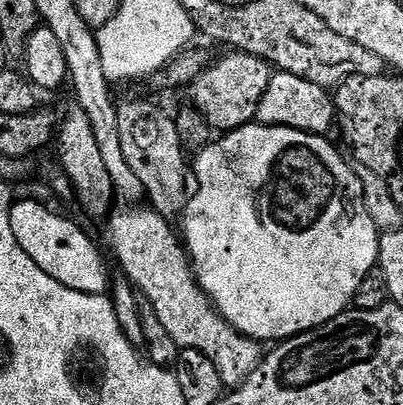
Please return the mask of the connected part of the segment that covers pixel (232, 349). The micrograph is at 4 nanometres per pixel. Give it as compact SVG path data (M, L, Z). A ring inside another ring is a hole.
M151 207L122 208L119 213L114 211L109 214L110 226L106 229L110 236L110 249L122 264L121 272L141 294L145 304L156 311L156 319L160 319L168 335L176 339L179 350L191 349L200 351L200 355L208 355L216 371L220 371L223 386L241 385L244 379L248 379L248 375L252 375L264 356L263 350L258 350L261 349L259 342L242 336L240 331L233 329L219 315L214 302L194 276L190 254L180 244L179 234L169 220Z

